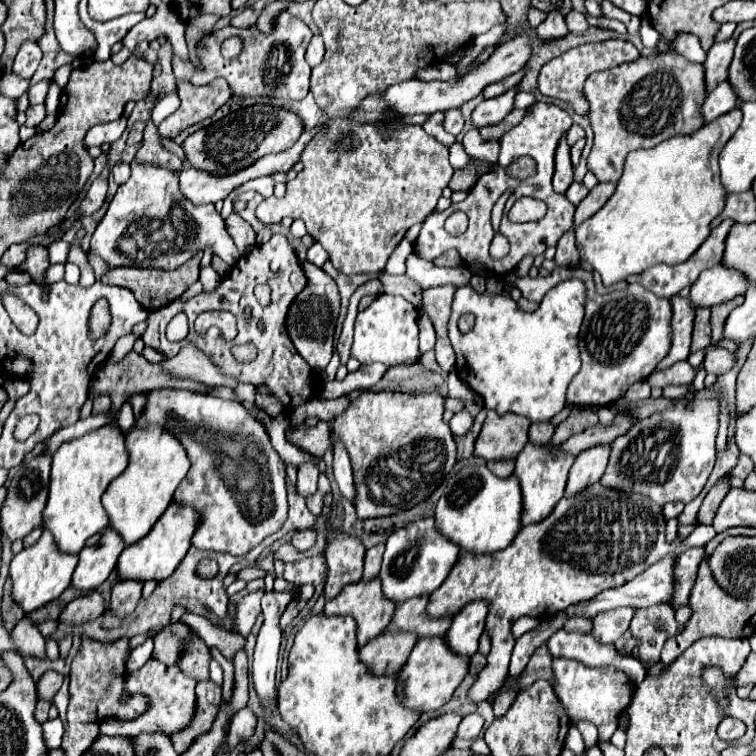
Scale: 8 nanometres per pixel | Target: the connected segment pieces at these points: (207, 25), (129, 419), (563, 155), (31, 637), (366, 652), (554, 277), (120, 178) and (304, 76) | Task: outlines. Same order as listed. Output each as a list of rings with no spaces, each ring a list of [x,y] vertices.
[[[200,14],[194,21],[187,23],[185,29],[185,39],[189,46],[191,56],[189,59],[192,62],[197,62],[195,55],[195,45],[197,41],[207,33],[210,33],[215,23],[220,19],[216,14]]]
[[[124,403],[122,407],[120,407],[120,411],[116,413],[116,419],[118,419],[118,423],[120,423],[120,429],[128,429],[128,427],[132,427],[134,425],[134,413],[132,413],[132,405],[130,403]]]
[[[566,133],[560,139],[560,145],[556,147],[554,163],[556,163],[556,169],[554,169],[552,185],[558,193],[564,193],[572,183],[572,163],[570,163],[570,147],[566,143]]]
[[[26,617],[20,619],[16,627],[10,631],[10,639],[14,641],[16,649],[20,649],[22,655],[46,659],[46,639],[38,633],[38,627]]]
[[[388,629],[360,647],[360,661],[372,675],[392,675],[400,671],[416,641],[416,633],[394,633],[394,629]]]
[[[556,267],[546,277],[516,277],[508,275],[510,281],[522,291],[528,301],[540,303],[544,293],[548,293],[554,285],[566,279],[582,279],[586,285],[586,315],[580,327],[580,355],[582,367],[576,377],[570,381],[566,391],[566,403],[594,403],[606,405],[608,401],[622,399],[630,385],[636,381],[644,381],[656,367],[660,359],[666,357],[670,349],[670,301],[660,299],[646,291],[642,285],[632,283],[624,291],[612,291],[606,295],[598,295],[594,291],[592,275],[580,267]]]
[[[116,163],[114,169],[112,169],[112,177],[114,177],[116,185],[126,183],[128,177],[130,177],[130,165],[126,165],[126,163]]]
[[[282,11],[276,17],[272,33],[260,33],[256,25],[252,29],[236,29],[232,25],[224,29],[212,31],[204,41],[206,45],[216,45],[214,39],[222,41],[224,37],[232,37],[234,31],[248,31],[248,47],[240,53],[240,57],[230,63],[230,89],[234,97],[278,97],[278,99],[294,99],[300,101],[310,91],[310,65],[304,59],[306,47],[312,39],[312,31],[300,19],[292,17],[288,11]]]

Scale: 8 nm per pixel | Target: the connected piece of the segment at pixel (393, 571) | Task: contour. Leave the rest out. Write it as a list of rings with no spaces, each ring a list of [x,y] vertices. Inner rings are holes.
[[[434,517],[418,519],[402,529],[396,529],[386,541],[384,561],[378,575],[382,581],[382,593],[394,603],[402,603],[420,595],[430,595],[442,585],[456,559],[458,547],[434,529]]]

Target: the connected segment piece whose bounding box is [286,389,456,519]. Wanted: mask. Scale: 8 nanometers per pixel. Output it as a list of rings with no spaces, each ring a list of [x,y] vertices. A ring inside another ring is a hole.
[[[364,391],[360,397],[352,401],[352,405],[338,415],[332,423],[320,421],[314,427],[300,425],[296,431],[288,427],[286,439],[312,455],[324,455],[330,447],[336,445],[336,441],[342,441],[342,445],[350,453],[352,469],[354,469],[354,483],[356,483],[356,515],[360,519],[372,519],[372,517],[386,517],[386,515],[374,515],[374,513],[398,513],[416,507],[418,503],[426,501],[436,487],[442,483],[442,479],[450,473],[450,469],[456,463],[456,443],[454,435],[450,433],[450,427],[442,421],[444,413],[444,397],[438,391],[432,393],[410,393],[410,391]]]

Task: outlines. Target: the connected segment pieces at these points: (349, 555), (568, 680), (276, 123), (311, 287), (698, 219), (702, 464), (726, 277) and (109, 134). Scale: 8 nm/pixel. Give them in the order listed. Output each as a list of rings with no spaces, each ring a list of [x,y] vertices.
[[[334,533],[326,545],[326,563],[328,563],[328,579],[324,587],[326,601],[334,599],[344,585],[358,583],[362,579],[362,563],[364,563],[364,545],[358,537],[346,533]]]
[[[554,659],[554,691],[570,721],[590,721],[598,729],[598,741],[610,741],[618,727],[618,717],[632,699],[634,683],[618,669],[612,667],[586,667],[568,659]]]
[[[250,105],[234,113],[228,113],[210,127],[198,129],[196,133],[188,135],[182,143],[182,149],[190,167],[212,175],[226,175],[246,169],[264,155],[282,153],[284,149],[290,149],[298,141],[302,129],[302,121],[290,111],[268,105]]]
[[[302,261],[302,269],[306,273],[306,287],[296,295],[288,309],[286,317],[286,329],[288,335],[296,347],[296,351],[304,357],[304,361],[312,367],[312,371],[322,373],[332,357],[334,349],[334,331],[336,331],[336,321],[340,313],[340,295],[336,281],[320,267],[312,265],[310,261]]]
[[[738,107],[732,109],[732,113],[726,113],[724,117],[706,123],[692,135],[678,135],[648,151],[638,149],[628,153],[624,161],[624,173],[616,185],[614,195],[596,215],[586,219],[576,229],[576,247],[580,251],[580,261],[590,263],[592,269],[600,273],[604,287],[624,281],[634,273],[642,273],[650,269],[650,265],[684,263],[704,243],[710,233],[710,221],[724,209],[726,201],[726,189],[720,183],[718,155],[726,141],[740,127],[740,121],[742,111]]]
[[[694,399],[680,401],[664,413],[638,421],[628,433],[616,437],[610,443],[610,461],[600,479],[608,489],[620,489],[620,493],[640,493],[664,505],[668,501],[692,501],[706,485],[714,467],[716,429],[718,429],[718,399]]]
[[[716,265],[708,271],[702,271],[696,283],[690,287],[690,305],[694,309],[712,307],[724,303],[740,293],[746,293],[748,279],[732,269]]]
[[[124,115],[116,121],[112,121],[112,123],[94,125],[84,137],[84,147],[90,149],[90,147],[96,147],[96,145],[100,147],[102,143],[114,143],[116,139],[122,137],[124,131],[126,131],[126,117]]]

